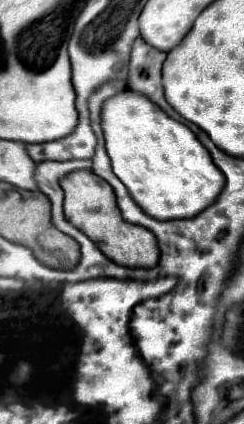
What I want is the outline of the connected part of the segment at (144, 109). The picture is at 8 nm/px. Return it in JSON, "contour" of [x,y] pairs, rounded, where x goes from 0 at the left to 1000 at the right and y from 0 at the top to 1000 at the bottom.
{"contour":[[[508,210],[426,243],[418,304],[467,408],[631,517],[779,517],[869,483],[926,432],[803,318],[566,215]]]}

